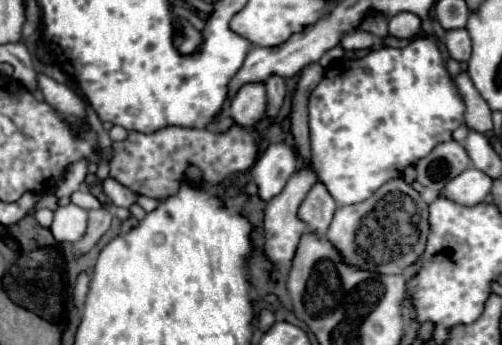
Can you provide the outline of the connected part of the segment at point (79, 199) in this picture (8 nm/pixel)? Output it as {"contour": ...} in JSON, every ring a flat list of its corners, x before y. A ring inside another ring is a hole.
{"contour":[[86,188,74,192,71,195,70,200,75,205,78,205,86,210,88,210,90,203,93,204,96,209,102,206,96,197,88,195,88,189]]}

